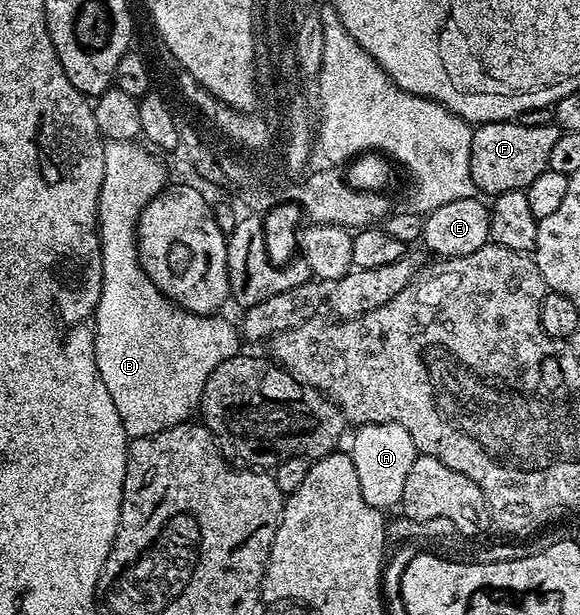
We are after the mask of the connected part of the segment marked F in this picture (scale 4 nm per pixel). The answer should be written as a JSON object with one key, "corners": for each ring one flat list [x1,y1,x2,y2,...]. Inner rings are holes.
{"corners":[[518,120,487,122,476,125,471,132,469,168,476,191,494,196,510,190,526,190,549,164,549,152,560,136,558,126,523,127]]}

